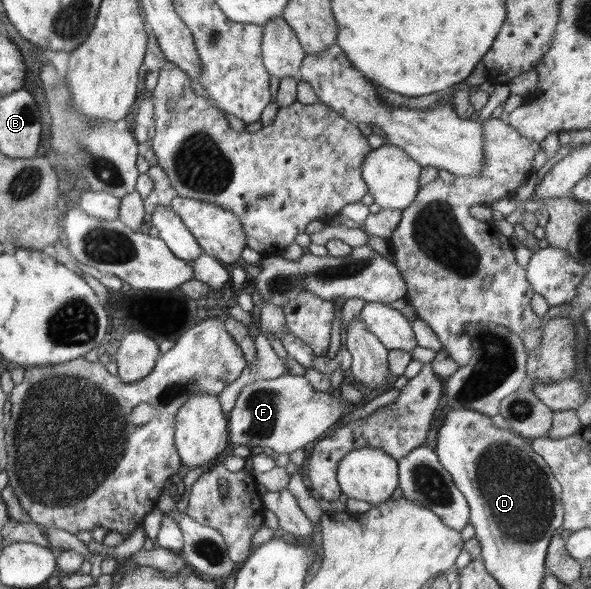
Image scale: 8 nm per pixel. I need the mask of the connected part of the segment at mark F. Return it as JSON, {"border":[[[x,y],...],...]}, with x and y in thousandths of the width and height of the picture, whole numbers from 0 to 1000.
{"border":[[[489,632],[459,645],[433,645],[411,657],[398,689],[386,703],[387,750],[394,757],[420,757],[428,764],[433,759],[455,761],[465,771],[516,766],[519,754],[540,749],[550,732],[597,691],[594,683],[580,679],[575,671],[575,666],[563,662],[540,666],[513,637],[491,637]]]}

